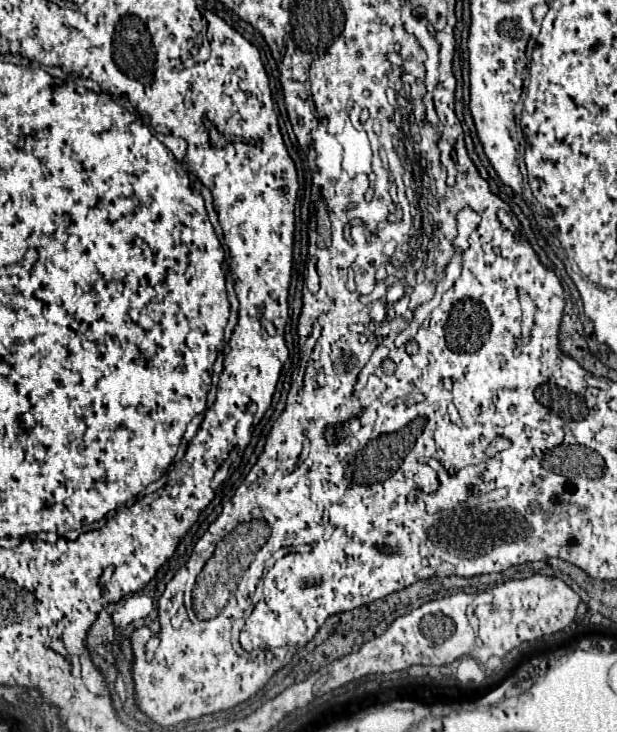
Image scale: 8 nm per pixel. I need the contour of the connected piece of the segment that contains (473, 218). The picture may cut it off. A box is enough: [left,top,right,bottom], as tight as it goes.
[454,209,481,247]

